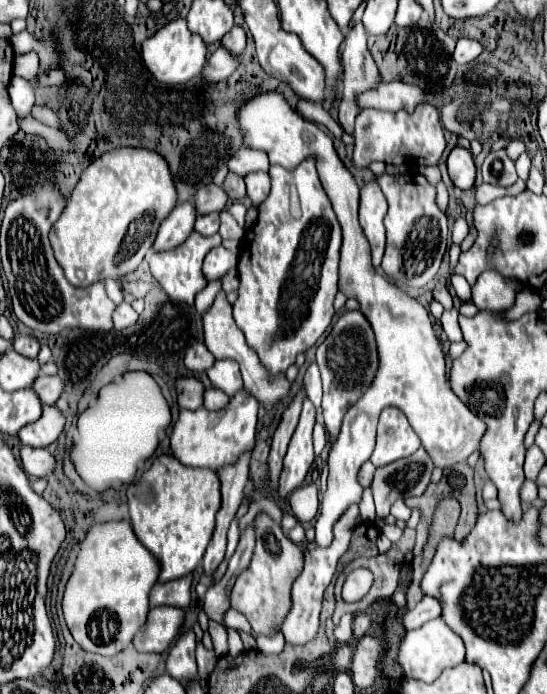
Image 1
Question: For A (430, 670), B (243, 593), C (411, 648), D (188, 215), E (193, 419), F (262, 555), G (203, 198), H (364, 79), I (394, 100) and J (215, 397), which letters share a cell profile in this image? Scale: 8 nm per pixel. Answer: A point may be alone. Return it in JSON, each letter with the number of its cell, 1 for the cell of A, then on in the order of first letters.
{"A":1,"B":2,"C":1,"D":3,"E":4,"F":2,"G":5,"H":6,"I":7,"J":8}

